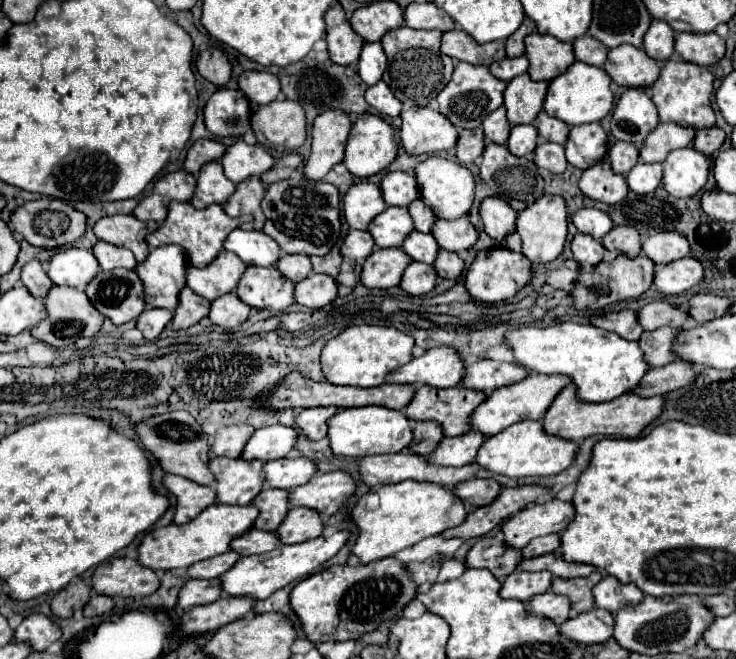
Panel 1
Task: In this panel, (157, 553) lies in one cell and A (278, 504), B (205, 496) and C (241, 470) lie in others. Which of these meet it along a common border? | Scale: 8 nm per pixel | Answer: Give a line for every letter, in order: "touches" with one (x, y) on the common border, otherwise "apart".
A: touches (256, 510)
B: touches (195, 518)
C: touches (233, 504)

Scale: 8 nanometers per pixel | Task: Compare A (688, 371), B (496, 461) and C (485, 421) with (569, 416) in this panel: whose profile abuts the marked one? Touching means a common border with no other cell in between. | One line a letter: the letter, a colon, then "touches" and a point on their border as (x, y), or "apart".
A: touches (647, 396)
B: touches (557, 435)
C: touches (555, 399)

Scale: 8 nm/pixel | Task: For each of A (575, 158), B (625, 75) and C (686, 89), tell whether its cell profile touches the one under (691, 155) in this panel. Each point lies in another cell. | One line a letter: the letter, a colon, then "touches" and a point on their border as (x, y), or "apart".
A: apart
B: apart
C: apart

